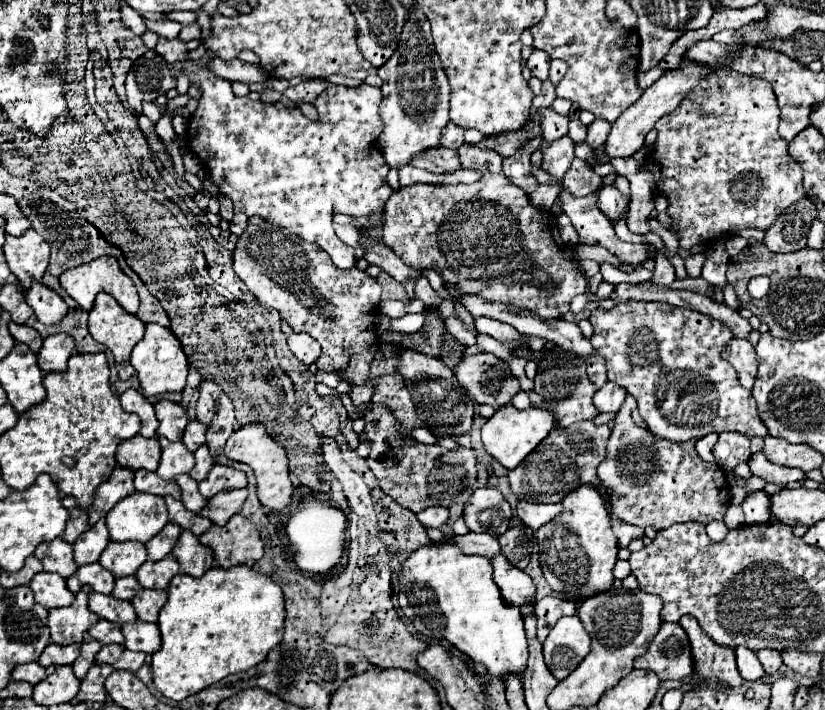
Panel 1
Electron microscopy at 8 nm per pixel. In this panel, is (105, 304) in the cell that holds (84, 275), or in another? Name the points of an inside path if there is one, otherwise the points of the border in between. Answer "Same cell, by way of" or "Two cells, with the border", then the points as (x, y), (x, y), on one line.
Two cells, with the border (89, 312), (92, 310), (95, 298), (104, 292), (112, 295), (120, 304), (120, 307), (124, 308), (124, 311), (136, 314)

